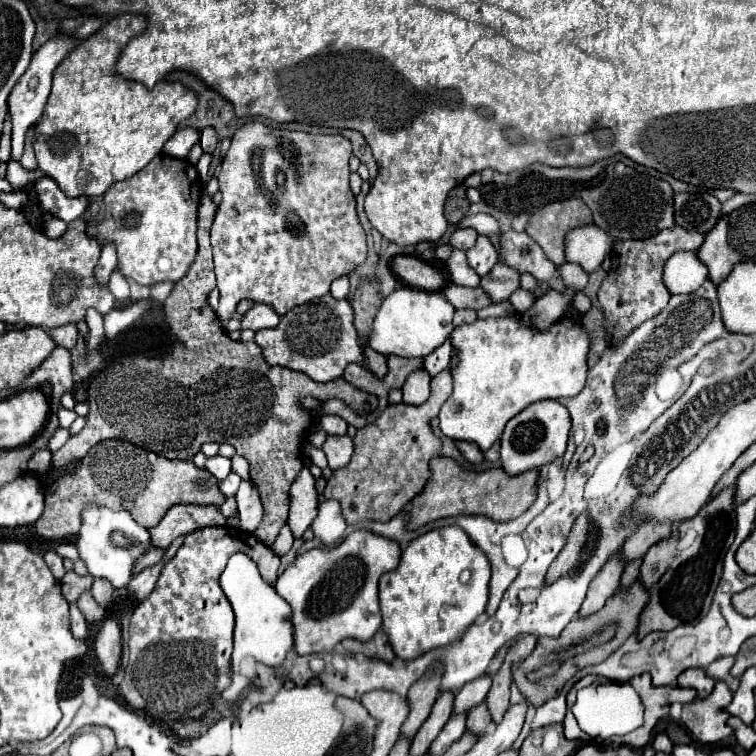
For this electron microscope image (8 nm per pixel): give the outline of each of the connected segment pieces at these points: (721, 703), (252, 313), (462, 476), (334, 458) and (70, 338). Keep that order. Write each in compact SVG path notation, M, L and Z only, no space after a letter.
M717 681L709 697L683 705L681 721L701 743L717 743L733 733L733 729L727 725L729 719L727 705L731 703L731 699L733 693L729 691L729 687Z
M257 303L257 305L253 305L253 307L243 315L243 319L241 319L241 331L243 331L243 329L251 329L251 331L273 329L273 327L277 327L279 319L281 319L281 317L279 317L271 307L267 307L267 305L263 305L263 303Z
M433 457L431 459L433 477L413 501L409 509L409 527L419 529L429 521L441 517L457 517L457 515L485 515L495 521L507 521L521 515L535 499L537 499L537 481L539 469L525 471L517 477L507 475L501 467L491 467L485 471L465 471L455 459L451 457Z
M329 435L323 443L323 451L327 455L331 469L341 469L351 461L353 455L353 443L349 435Z
M73 323L47 329L47 333L49 333L49 337L51 337L57 345L61 345L61 347L65 347L65 349L73 349L75 343L77 343L77 327L75 327Z

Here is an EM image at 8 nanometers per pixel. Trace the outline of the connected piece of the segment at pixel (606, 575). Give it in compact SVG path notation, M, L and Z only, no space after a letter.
M617 551L611 559L607 559L607 563L599 569L599 575L593 577L593 581L589 583L587 597L585 597L581 611L579 611L581 617L587 617L587 615L599 611L607 603L607 599L619 587L623 567L625 567L625 561L621 557L621 551Z

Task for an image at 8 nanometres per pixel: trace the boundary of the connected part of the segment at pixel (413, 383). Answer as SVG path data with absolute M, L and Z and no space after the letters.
M425 369L413 371L403 385L403 403L407 403L407 405L425 403L431 395L429 383L431 383L431 375Z

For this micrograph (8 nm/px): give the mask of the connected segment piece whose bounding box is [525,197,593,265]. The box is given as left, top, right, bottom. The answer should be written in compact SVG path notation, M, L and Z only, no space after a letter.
M565 199L547 203L545 207L537 209L525 227L525 233L541 245L541 249L547 253L547 257L561 265L565 263L565 251L563 251L563 239L565 233L573 227L591 225L593 217L589 207L585 207L583 199Z

